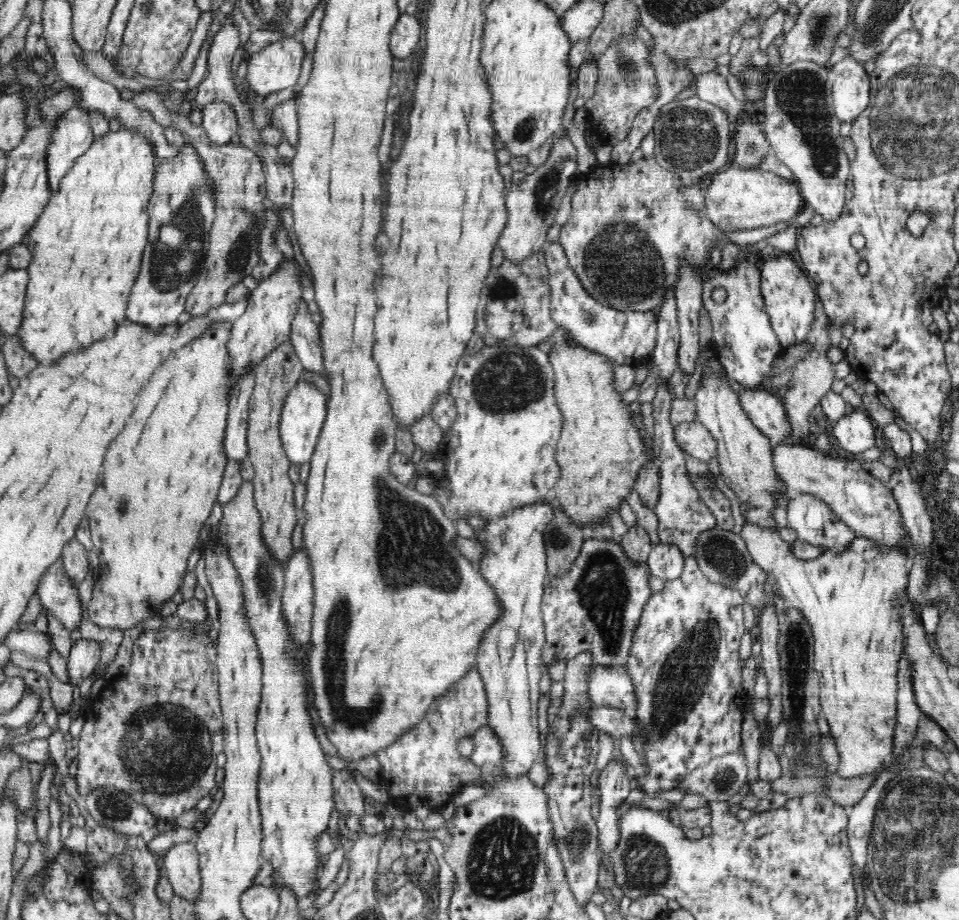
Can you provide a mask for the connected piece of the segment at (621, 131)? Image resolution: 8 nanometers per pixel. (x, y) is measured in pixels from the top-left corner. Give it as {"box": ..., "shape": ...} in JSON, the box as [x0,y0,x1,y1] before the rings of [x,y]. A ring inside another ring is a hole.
{"box":[584,36,659,146],"shape":[[[622,36],[620,40],[610,43],[604,54],[597,58],[598,80],[594,95],[584,106],[588,124],[602,144],[616,146],[622,142],[632,130],[636,114],[654,104],[659,97],[659,82],[648,56],[651,56],[650,48],[640,38]]]}

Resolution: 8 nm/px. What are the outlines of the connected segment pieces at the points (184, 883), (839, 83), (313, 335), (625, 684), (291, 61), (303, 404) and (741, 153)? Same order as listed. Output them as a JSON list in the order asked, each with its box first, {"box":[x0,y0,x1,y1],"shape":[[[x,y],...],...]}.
[{"box":[159,840,202,903],"shape":[[[194,840],[171,847],[159,858],[159,864],[176,895],[191,903],[200,899],[202,882]]]},{"box":[828,55,870,122],"shape":[[[849,55],[834,65],[828,65],[835,115],[841,122],[854,122],[868,108],[870,79],[863,64]]]},{"box":[289,300,328,379],"shape":[[[300,300],[300,304],[297,306],[294,320],[291,322],[289,339],[294,345],[304,371],[316,373],[327,379],[328,375],[324,373],[319,325],[311,318],[306,301]]]},{"box":[587,663,636,712],"shape":[[[593,663],[587,674],[587,695],[596,707],[632,712],[636,706],[634,687],[624,665],[604,667]]]},{"box":[246,36,304,99],"shape":[[[291,36],[282,37],[247,57],[246,80],[260,99],[294,86],[300,76],[304,47]]]},{"box":[279,377,327,465],"shape":[[[302,377],[285,399],[279,422],[283,450],[291,463],[302,465],[304,462],[311,461],[326,416],[327,397],[314,385],[308,384]]]},{"box":[731,120,770,169],"shape":[[[756,120],[741,123],[731,135],[734,140],[733,166],[740,169],[760,169],[764,156],[770,152],[770,143],[762,125]]]}]

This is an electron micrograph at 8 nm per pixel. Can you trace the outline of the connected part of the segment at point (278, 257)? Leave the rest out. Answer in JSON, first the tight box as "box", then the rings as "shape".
{"box":[251,223,284,281],"shape":[[[258,223],[257,230],[259,230],[259,261],[252,269],[251,275],[260,281],[272,276],[280,268],[280,264],[284,262],[284,253],[278,249],[270,226]]]}

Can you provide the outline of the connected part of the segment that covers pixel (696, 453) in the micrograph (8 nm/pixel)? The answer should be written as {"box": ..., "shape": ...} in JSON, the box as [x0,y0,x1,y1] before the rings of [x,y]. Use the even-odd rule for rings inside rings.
{"box":[674,420,717,463],"shape":[[[697,420],[678,424],[674,428],[674,435],[676,443],[686,455],[707,463],[710,458],[717,456],[716,440]]]}

